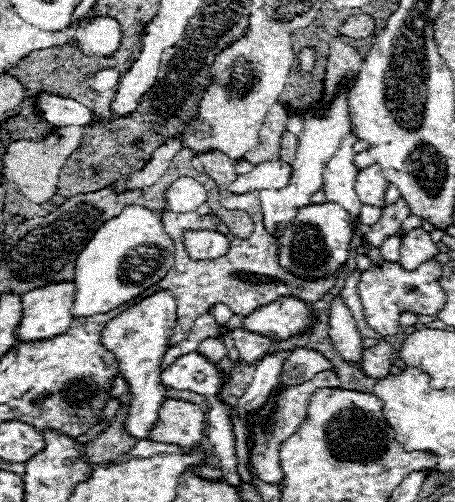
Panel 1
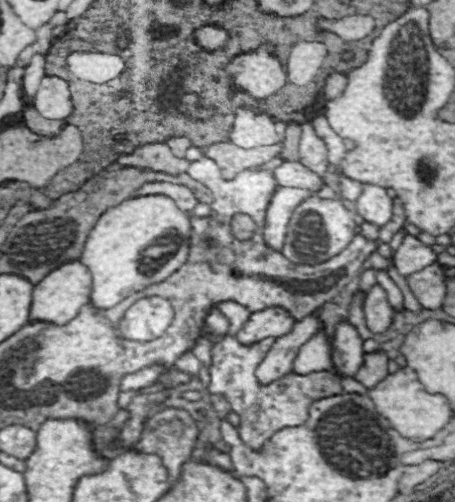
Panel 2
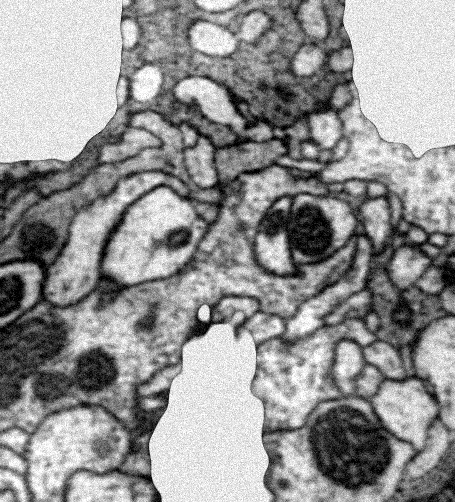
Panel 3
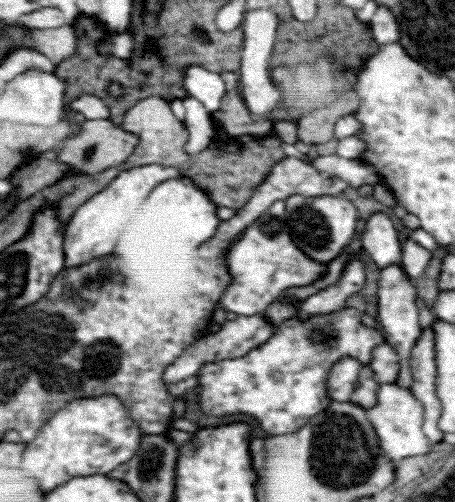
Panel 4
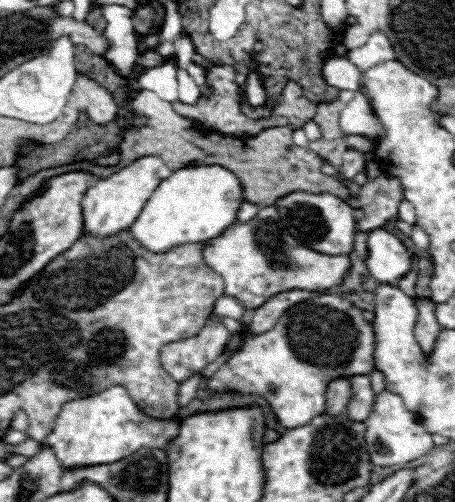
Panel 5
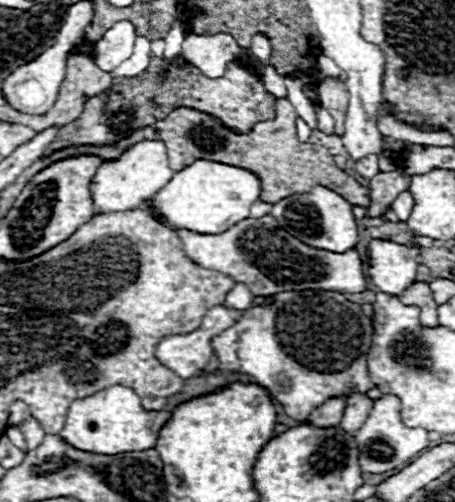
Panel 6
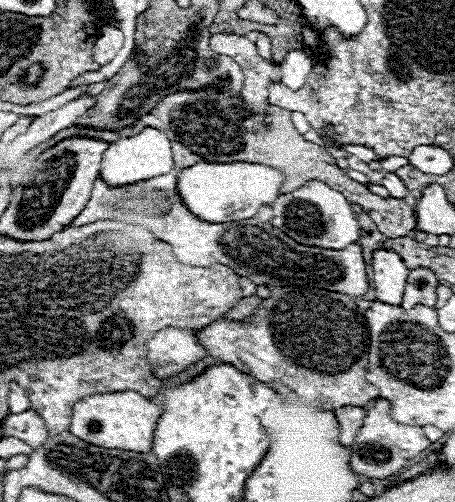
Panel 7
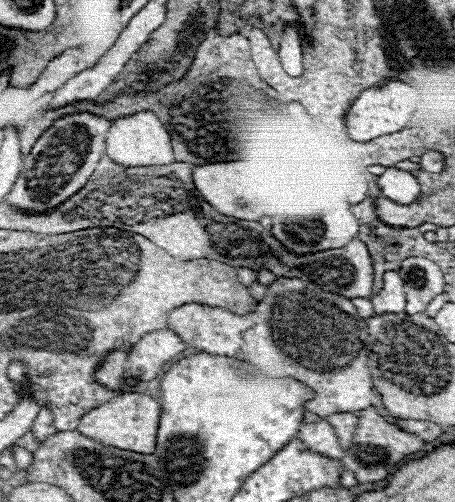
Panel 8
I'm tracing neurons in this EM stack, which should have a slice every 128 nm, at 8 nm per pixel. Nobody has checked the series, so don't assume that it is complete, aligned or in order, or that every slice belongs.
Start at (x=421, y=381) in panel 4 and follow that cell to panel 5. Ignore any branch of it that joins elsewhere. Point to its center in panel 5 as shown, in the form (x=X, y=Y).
(x=428, y=329)

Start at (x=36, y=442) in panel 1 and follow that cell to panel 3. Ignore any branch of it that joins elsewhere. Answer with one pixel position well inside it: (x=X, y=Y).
(x=14, y=438)

